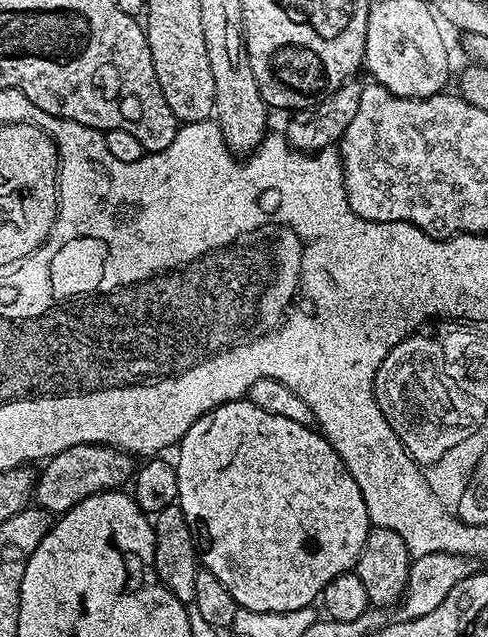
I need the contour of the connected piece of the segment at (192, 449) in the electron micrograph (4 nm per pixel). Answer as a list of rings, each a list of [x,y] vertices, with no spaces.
[[[247,400],[223,402],[222,405],[206,412],[184,433],[178,443],[179,450],[180,455],[174,458],[178,476],[178,504],[186,516],[186,524],[192,529],[203,569],[213,573],[226,586],[227,592],[230,592],[239,609],[262,613],[294,612],[296,609],[312,606],[319,599],[326,584],[334,580],[334,576],[347,574],[355,567],[370,529],[366,500],[362,500],[362,492],[354,476],[350,476],[346,464],[340,458],[340,453],[312,426],[294,424],[294,420],[286,420],[286,416],[274,416],[271,412],[262,412],[262,408]]]

